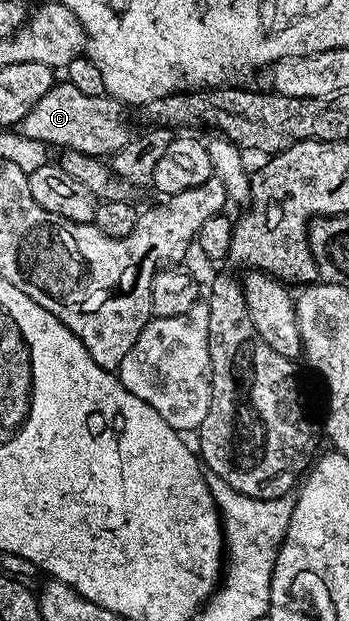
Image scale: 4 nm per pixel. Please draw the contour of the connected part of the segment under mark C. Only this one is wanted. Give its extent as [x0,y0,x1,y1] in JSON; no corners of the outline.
[20,80,132,159]

